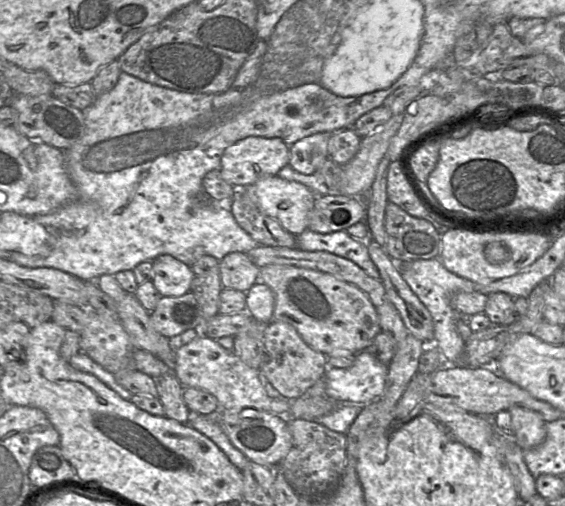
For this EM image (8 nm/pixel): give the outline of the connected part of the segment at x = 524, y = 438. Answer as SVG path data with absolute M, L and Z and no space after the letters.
M513 406L509 410L511 415L510 433L522 450L526 451L539 446L546 437L545 422L529 409Z

